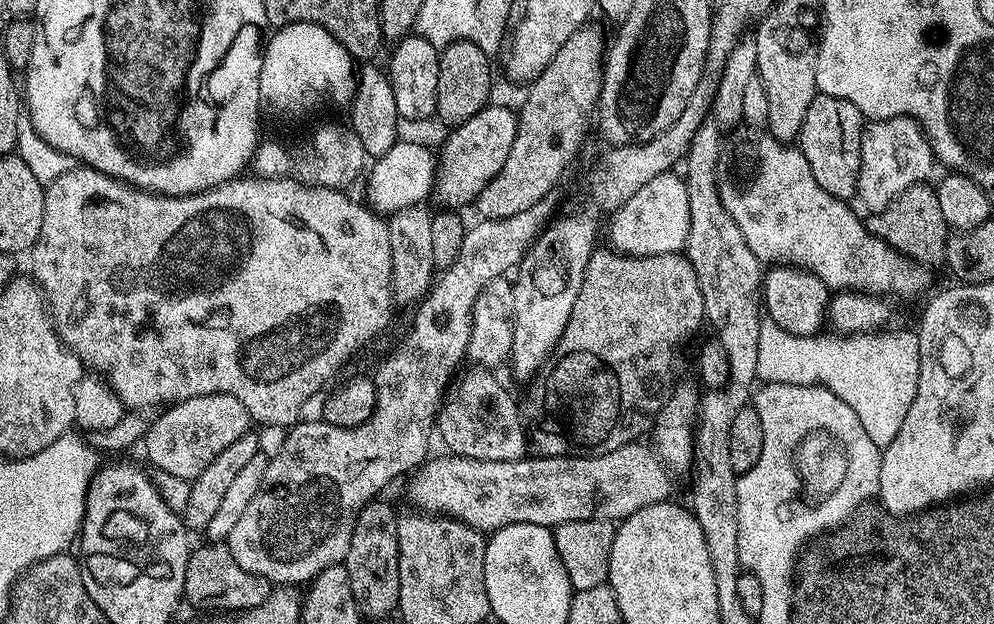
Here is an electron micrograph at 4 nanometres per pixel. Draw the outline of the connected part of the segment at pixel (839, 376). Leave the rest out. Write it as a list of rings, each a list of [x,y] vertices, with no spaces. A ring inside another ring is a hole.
[[[764,318],[761,319],[760,325],[758,326],[758,362],[756,363],[756,374],[757,377],[764,384],[789,384],[790,386],[814,386],[815,384],[820,387],[830,390],[838,398],[842,398],[842,402],[846,402],[846,406],[850,406],[850,410],[854,410],[854,414],[858,414],[858,422],[862,422],[862,426],[866,429],[866,435],[870,437],[870,442],[874,442],[874,446],[878,446],[880,449],[888,447],[890,442],[894,442],[894,438],[898,434],[898,430],[902,430],[902,418],[906,418],[906,414],[910,410],[910,402],[914,402],[914,394],[918,390],[918,370],[920,369],[920,351],[918,350],[918,335],[915,331],[912,332],[888,332],[889,330],[877,330],[874,332],[857,332],[854,336],[845,336],[843,334],[817,334],[815,336],[799,336],[798,334],[790,334],[790,330],[782,330],[782,326],[778,326],[778,322]]]

